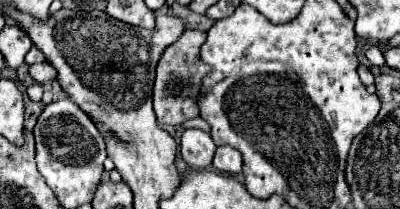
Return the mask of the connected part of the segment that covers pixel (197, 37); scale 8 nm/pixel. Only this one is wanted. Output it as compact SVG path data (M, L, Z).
M186 30L172 46L168 46L158 62L156 82L154 82L154 112L158 124L182 124L198 116L196 98L200 92L200 78L206 74L204 64L200 62L200 46L206 40L202 30Z

